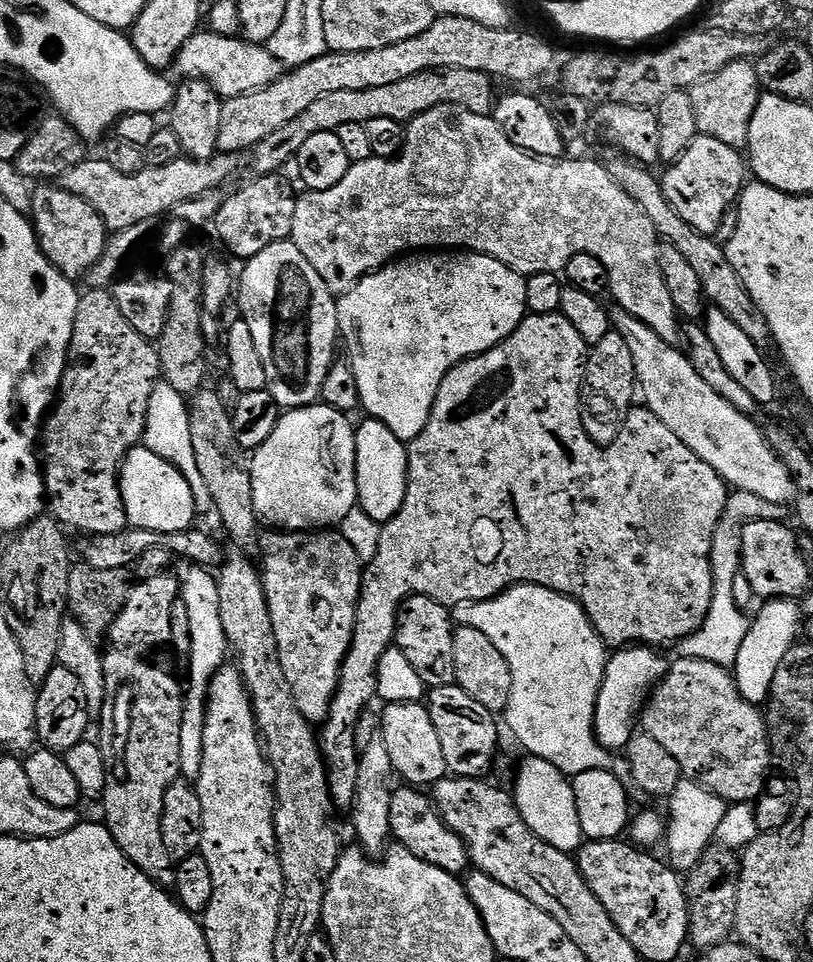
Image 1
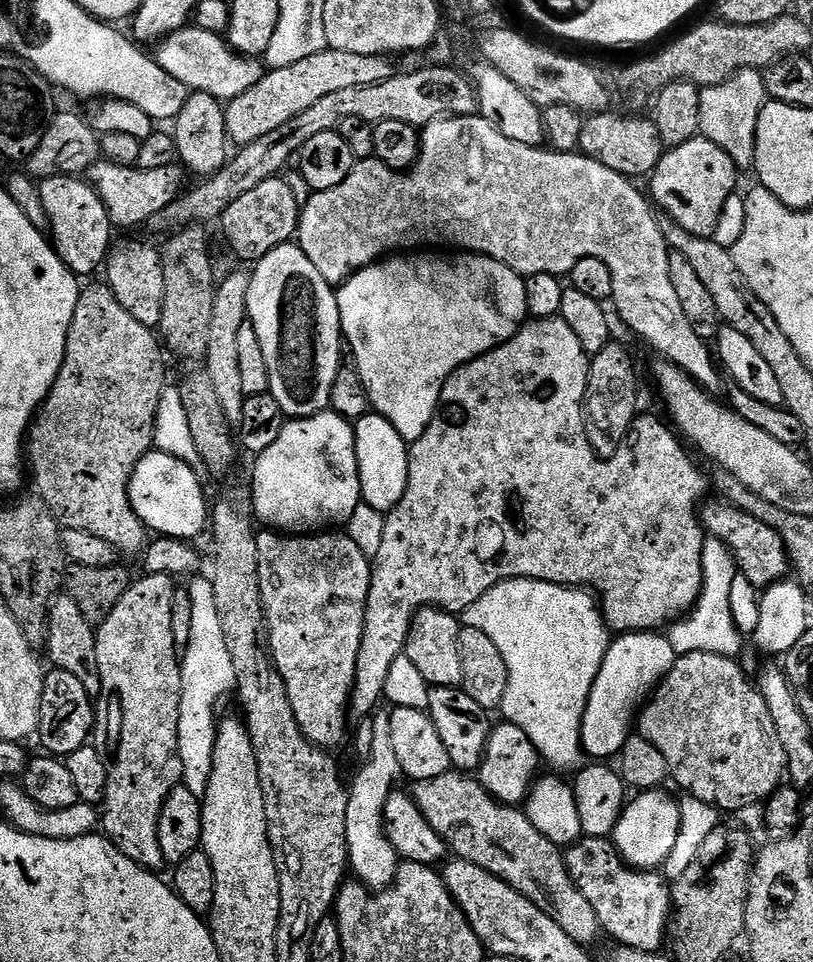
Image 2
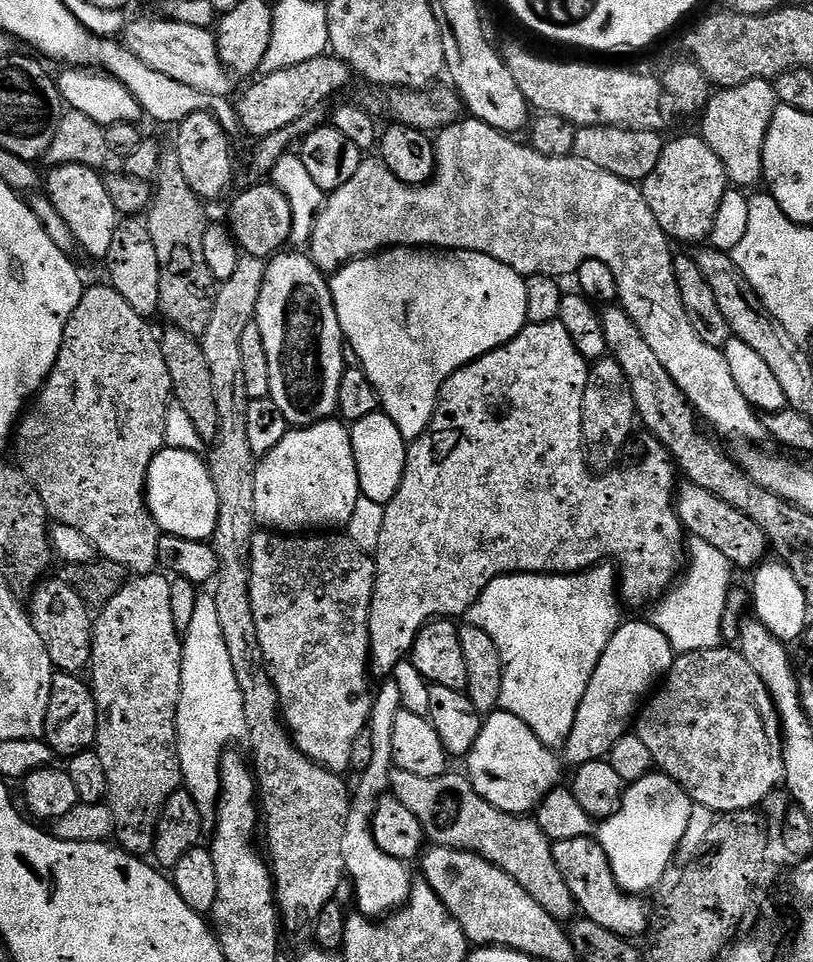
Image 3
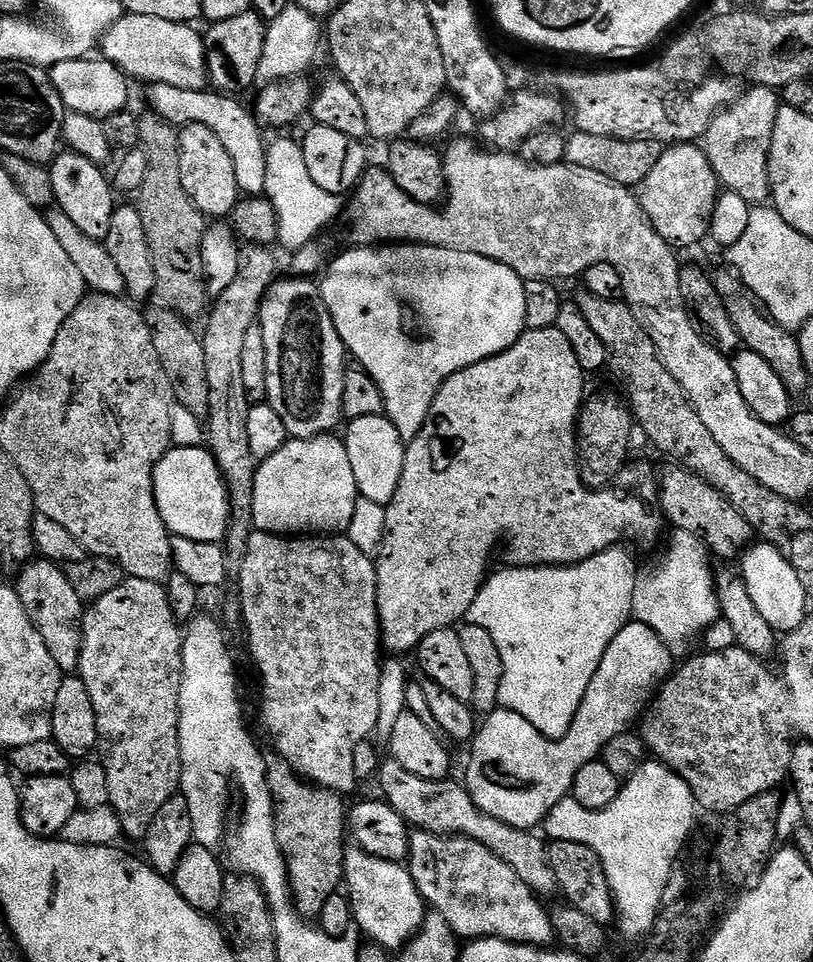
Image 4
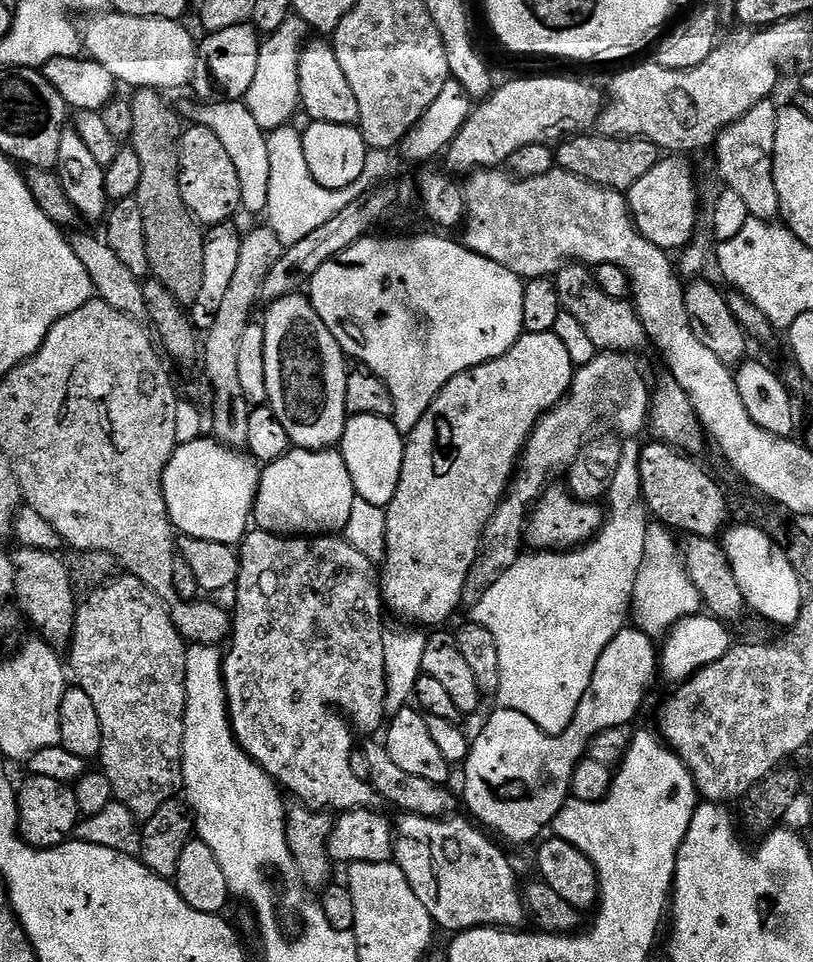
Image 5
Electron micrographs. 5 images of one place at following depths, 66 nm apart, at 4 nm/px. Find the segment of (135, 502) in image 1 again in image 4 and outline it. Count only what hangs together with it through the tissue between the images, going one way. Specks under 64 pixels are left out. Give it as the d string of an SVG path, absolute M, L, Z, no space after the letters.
M207 447L169 448L154 470L154 498L162 514L162 522L166 522L172 536L194 538L194 542L215 544L220 544L227 537L228 525L232 519L232 506L228 502L228 486L224 483L224 475Z

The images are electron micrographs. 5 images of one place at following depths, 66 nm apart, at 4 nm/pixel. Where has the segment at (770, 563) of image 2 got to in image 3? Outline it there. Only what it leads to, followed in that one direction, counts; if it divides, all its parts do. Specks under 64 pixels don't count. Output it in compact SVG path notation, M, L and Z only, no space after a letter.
M687 482L681 483L676 494L676 513L680 525L689 537L697 536L705 542L710 542L714 550L729 559L733 569L756 570L765 563L764 551L767 553L770 545L762 530L754 526L754 522L750 522L746 514L734 510L734 506L726 506L726 502L722 502L722 498L718 498L710 490L702 490Z

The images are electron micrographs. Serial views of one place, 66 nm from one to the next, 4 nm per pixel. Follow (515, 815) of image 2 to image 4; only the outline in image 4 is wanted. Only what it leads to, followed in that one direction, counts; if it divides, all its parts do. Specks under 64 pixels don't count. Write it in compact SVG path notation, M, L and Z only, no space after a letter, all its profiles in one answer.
M391 758L381 763L379 780L379 795L387 804L394 806L394 810L398 810L398 814L402 814L404 821L413 829L433 832L439 836L469 836L472 840L482 842L482 846L486 846L494 854L498 854L498 858L502 858L502 862L506 862L506 866L510 866L514 874L518 874L518 878L522 878L522 882L526 882L526 886L530 886L530 890L537 896L547 898L551 892L557 891L545 841L531 831L523 832L514 826L506 826L506 822L498 822L498 818L490 818L490 814L478 810L463 783L455 784L455 779L452 778L418 778L418 774L402 770L402 766L398 766L398 762Z

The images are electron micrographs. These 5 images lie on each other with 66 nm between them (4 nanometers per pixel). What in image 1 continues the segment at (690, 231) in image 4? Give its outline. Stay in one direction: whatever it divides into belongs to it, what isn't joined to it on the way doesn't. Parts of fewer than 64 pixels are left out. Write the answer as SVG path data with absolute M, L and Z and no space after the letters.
M697 134L694 142L686 146L686 150L676 159L674 164L667 165L662 172L662 183L666 202L678 210L679 216L694 230L715 237L726 214L733 211L740 199L740 192L746 183L746 160L741 149L726 146L726 142L718 142L718 138Z

